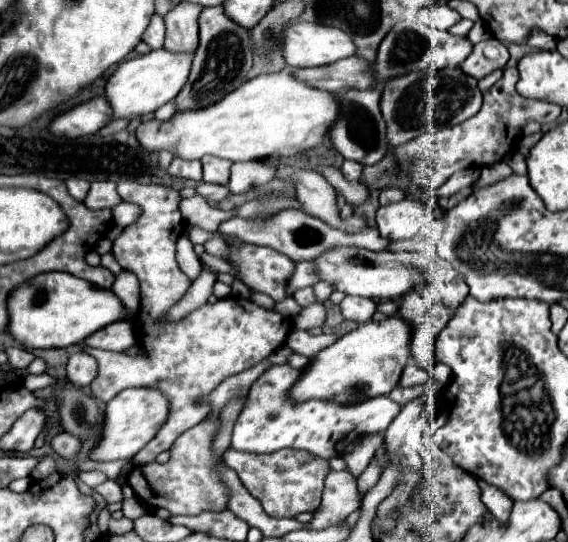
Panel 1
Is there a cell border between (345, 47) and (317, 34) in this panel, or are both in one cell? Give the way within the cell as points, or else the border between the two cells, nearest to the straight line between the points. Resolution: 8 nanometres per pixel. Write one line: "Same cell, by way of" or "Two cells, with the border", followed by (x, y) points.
Same cell, by way of (324, 44)

